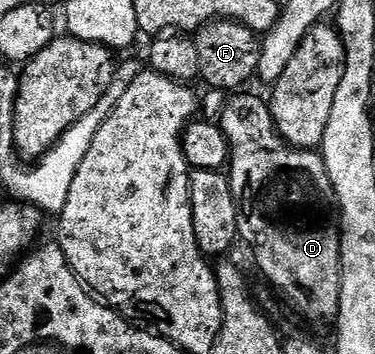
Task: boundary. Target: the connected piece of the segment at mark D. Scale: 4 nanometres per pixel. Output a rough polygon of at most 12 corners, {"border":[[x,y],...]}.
{"border":[[269,104],[220,118],[238,236],[314,321],[340,303],[338,200],[321,152]]}

